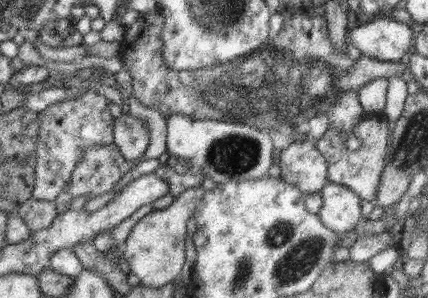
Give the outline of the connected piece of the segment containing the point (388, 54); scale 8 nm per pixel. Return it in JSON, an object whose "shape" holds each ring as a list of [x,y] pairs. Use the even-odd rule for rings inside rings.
{"shape":[[[381,18],[353,28],[347,38],[363,56],[382,61],[400,61],[411,46],[412,30],[394,19]]]}

